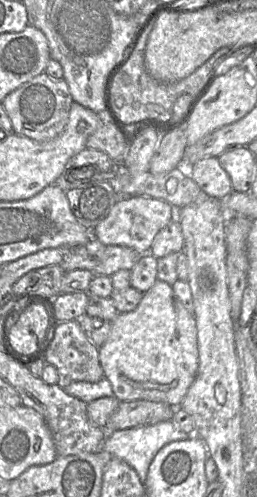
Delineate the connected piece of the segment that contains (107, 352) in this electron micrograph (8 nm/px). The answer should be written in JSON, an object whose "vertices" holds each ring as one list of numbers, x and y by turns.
{"vertices":[[157,279,154,285,144,293,135,310,119,313,111,321,110,335,98,350,104,377,110,381,114,396,119,401,148,400,179,408,196,378,199,366,194,314,181,303,171,285]]}

